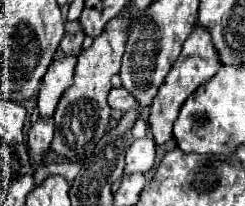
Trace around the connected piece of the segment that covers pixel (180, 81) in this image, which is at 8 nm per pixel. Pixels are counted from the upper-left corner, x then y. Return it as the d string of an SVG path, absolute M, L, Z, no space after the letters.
M194 29L194 33L186 39L180 57L174 61L170 73L166 75L164 83L158 89L158 95L154 97L154 101L150 105L148 123L150 123L150 131L154 135L156 145L162 145L172 137L172 123L178 117L178 111L180 111L182 103L186 101L186 97L190 93L194 93L204 81L214 77L220 67L222 65L218 65L218 53L214 53L214 45L210 45L210 33L206 33L206 29Z

